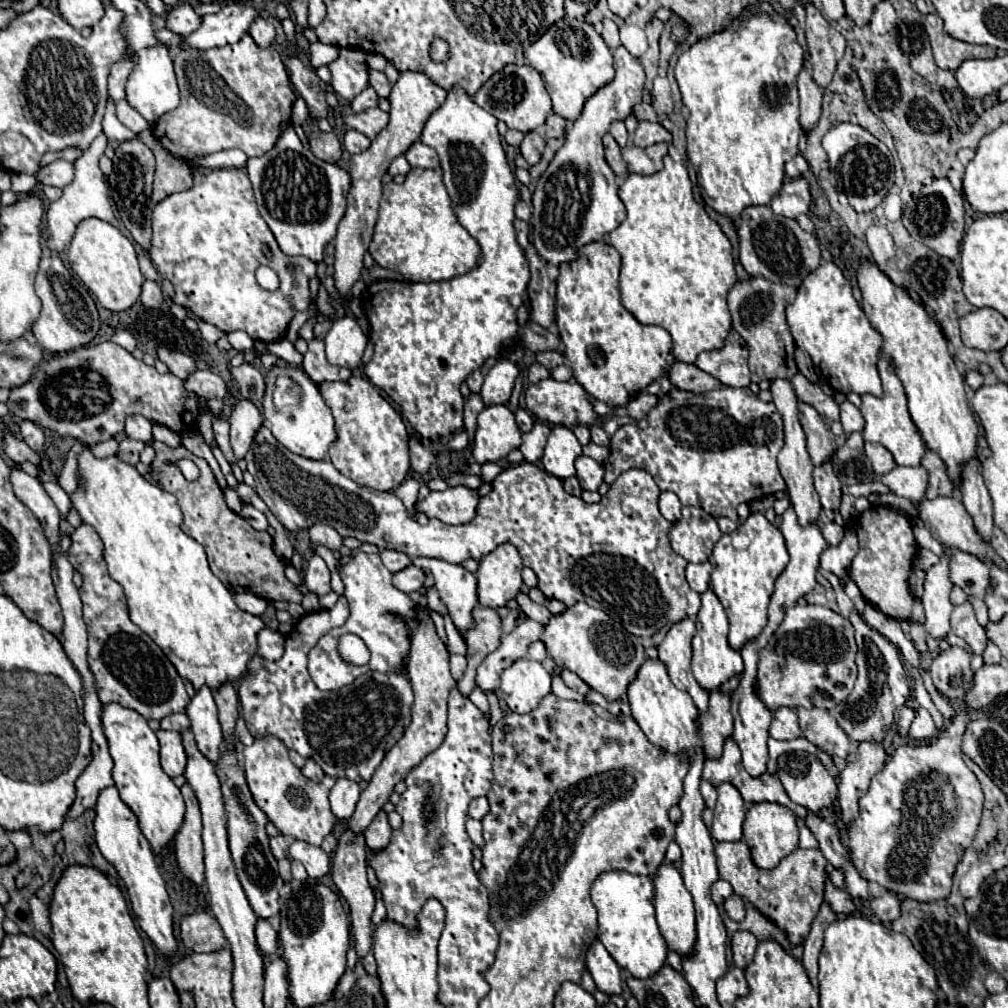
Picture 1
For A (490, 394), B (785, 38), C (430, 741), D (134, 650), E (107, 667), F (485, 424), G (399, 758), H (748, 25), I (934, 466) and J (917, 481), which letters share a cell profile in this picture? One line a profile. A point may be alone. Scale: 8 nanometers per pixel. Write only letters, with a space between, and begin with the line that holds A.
A
B H
C G
D E
F
I
J

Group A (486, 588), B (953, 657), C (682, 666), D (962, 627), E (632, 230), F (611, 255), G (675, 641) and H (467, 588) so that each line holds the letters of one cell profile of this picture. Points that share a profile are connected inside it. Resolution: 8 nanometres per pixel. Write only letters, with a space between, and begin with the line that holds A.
A
B
C G
D
E
F
H

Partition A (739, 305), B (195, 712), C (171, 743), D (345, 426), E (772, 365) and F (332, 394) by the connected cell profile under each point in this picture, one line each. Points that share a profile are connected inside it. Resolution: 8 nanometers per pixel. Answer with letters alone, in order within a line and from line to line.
A E
B
C
D F

